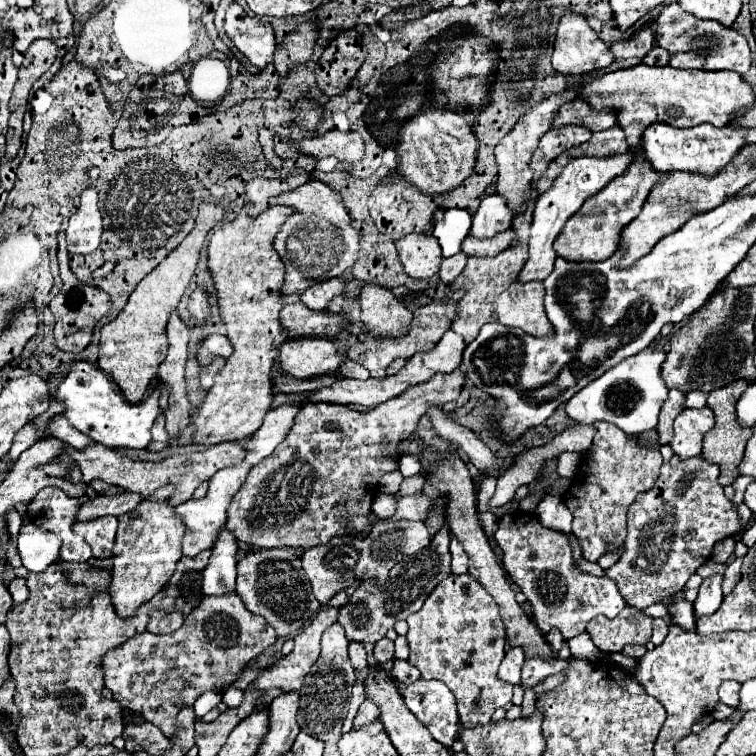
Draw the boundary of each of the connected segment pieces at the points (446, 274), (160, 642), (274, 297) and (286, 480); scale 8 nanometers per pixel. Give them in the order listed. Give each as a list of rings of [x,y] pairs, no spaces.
[[[458,252],[450,258],[444,258],[442,264],[440,264],[440,270],[438,270],[438,278],[444,284],[452,284],[460,276],[464,266],[466,266],[466,254],[464,252]]]
[[[232,592],[226,596],[206,596],[192,610],[192,614],[186,616],[186,622],[180,630],[164,636],[142,632],[138,636],[132,636],[122,646],[110,650],[102,658],[104,684],[112,692],[112,698],[122,708],[140,714],[146,722],[160,728],[160,732],[166,738],[172,738],[176,732],[176,716],[184,706],[194,706],[196,698],[208,690],[222,692],[224,688],[234,684],[242,674],[242,670],[246,668],[246,664],[264,654],[266,648],[272,646],[276,640],[278,636],[274,628],[262,616],[248,612],[238,594]]]
[[[286,206],[266,208],[256,218],[250,218],[246,212],[240,212],[232,222],[226,222],[222,228],[218,228],[210,238],[208,270],[216,286],[220,316],[226,324],[226,336],[234,352],[226,360],[224,368],[216,374],[216,382],[208,390],[202,406],[194,408],[194,414],[190,418],[190,424],[196,428],[194,444],[220,444],[220,442],[230,442],[230,440],[244,440],[262,426],[262,420],[272,406],[274,394],[272,394],[272,374],[270,372],[278,356],[280,344],[284,344],[288,338],[288,334],[282,330],[280,320],[278,320],[278,312],[282,308],[280,286],[284,282],[284,264],[278,252],[272,248],[272,240],[290,214],[292,210]]]
[[[456,368],[450,374],[436,374],[430,380],[410,386],[400,396],[378,404],[370,412],[356,412],[350,406],[338,404],[306,404],[296,416],[296,422],[282,444],[262,462],[258,462],[238,494],[228,508],[226,530],[232,532],[240,542],[260,546],[260,548],[314,548],[330,542],[334,536],[354,536],[340,524],[340,518],[368,516],[374,500],[374,490],[378,492],[380,478],[388,472],[398,470],[398,442],[406,440],[418,426],[418,420],[426,414],[426,408],[442,406],[460,396],[466,384],[466,374]]]

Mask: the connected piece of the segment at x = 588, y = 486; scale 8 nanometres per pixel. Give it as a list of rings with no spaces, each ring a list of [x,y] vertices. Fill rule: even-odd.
[[[598,422],[594,428],[598,432],[588,450],[590,454],[582,458],[580,474],[572,480],[572,488],[564,496],[564,502],[574,516],[572,532],[588,562],[596,562],[604,556],[606,548],[618,548],[618,544],[624,544],[626,512],[638,494],[648,492],[654,486],[662,466],[658,448],[644,444],[636,436],[624,434],[618,426],[608,422]]]

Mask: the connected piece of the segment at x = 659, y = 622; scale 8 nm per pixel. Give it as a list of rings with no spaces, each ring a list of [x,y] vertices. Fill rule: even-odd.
[[[654,618],[654,634],[652,634],[654,646],[662,644],[662,640],[666,638],[666,634],[668,634],[668,624],[666,624],[666,620],[664,620],[664,618]]]

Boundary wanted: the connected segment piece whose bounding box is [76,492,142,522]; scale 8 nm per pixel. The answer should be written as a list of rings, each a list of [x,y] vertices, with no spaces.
[[[122,492],[118,496],[96,496],[94,500],[88,500],[80,506],[76,522],[84,522],[84,520],[94,520],[106,514],[112,516],[120,516],[130,512],[136,504],[140,504],[140,496],[138,494],[130,494],[130,492]]]

